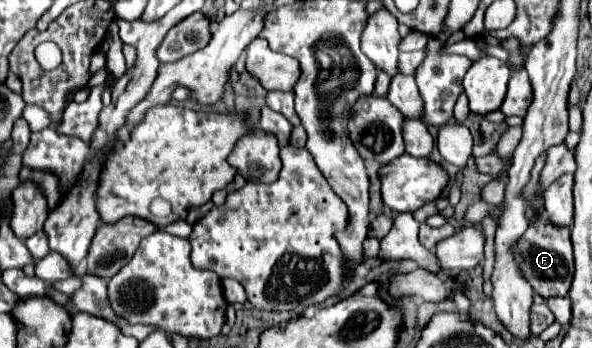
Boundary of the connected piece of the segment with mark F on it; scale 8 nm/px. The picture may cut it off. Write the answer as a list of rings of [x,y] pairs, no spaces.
[[[534,220],[518,242],[520,244],[516,244],[516,260],[518,260],[526,280],[532,284],[534,292],[540,294],[542,298],[566,296],[570,290],[572,276],[574,276],[574,256],[572,256],[570,230]]]

